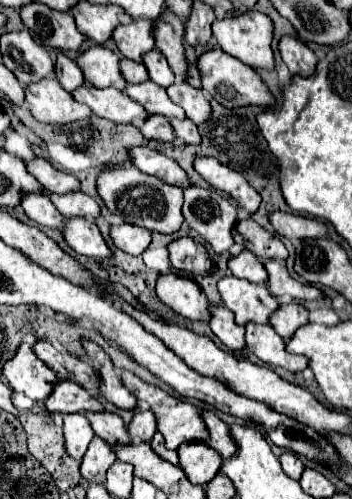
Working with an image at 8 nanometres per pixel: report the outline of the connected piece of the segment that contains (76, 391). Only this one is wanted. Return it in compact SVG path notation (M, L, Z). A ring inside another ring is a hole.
M56 381L52 385L52 393L44 401L44 407L48 411L60 413L86 413L86 411L96 413L104 409L92 393L88 393L84 387L72 381Z

